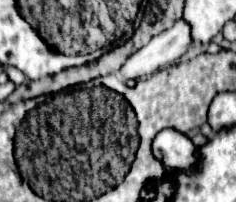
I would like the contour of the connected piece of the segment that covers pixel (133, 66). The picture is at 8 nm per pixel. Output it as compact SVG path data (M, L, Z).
M178 20L170 30L164 30L156 38L152 38L144 48L136 50L128 62L122 66L124 78L140 78L150 76L156 70L176 62L192 44L188 22Z

